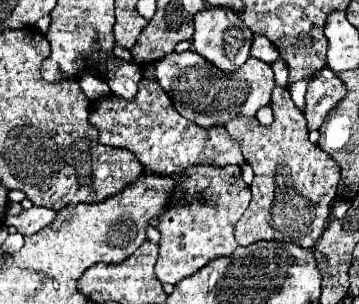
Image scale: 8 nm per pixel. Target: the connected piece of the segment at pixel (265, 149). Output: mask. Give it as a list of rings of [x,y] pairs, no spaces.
[[[285,86],[273,88],[271,108],[275,120],[269,126],[261,126],[257,118],[235,118],[225,124],[227,132],[241,144],[245,162],[255,172],[251,184],[253,198],[241,220],[235,224],[235,238],[239,246],[277,240],[313,250],[325,230],[329,208],[337,194],[339,166],[309,140],[305,118],[293,104]]]

